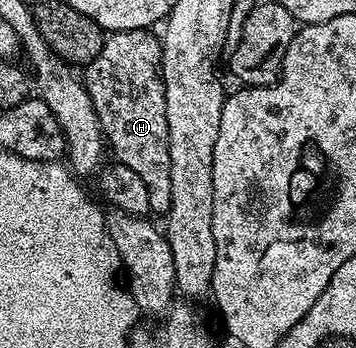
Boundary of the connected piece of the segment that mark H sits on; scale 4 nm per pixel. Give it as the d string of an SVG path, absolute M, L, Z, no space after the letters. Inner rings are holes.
M149 28L110 31L104 37L98 56L83 68L83 83L89 91L95 114L101 123L101 130L108 147L113 148L116 163L127 166L143 178L147 186L150 213L168 213L171 206L171 154L167 134L167 98L165 83L161 77L161 36Z

